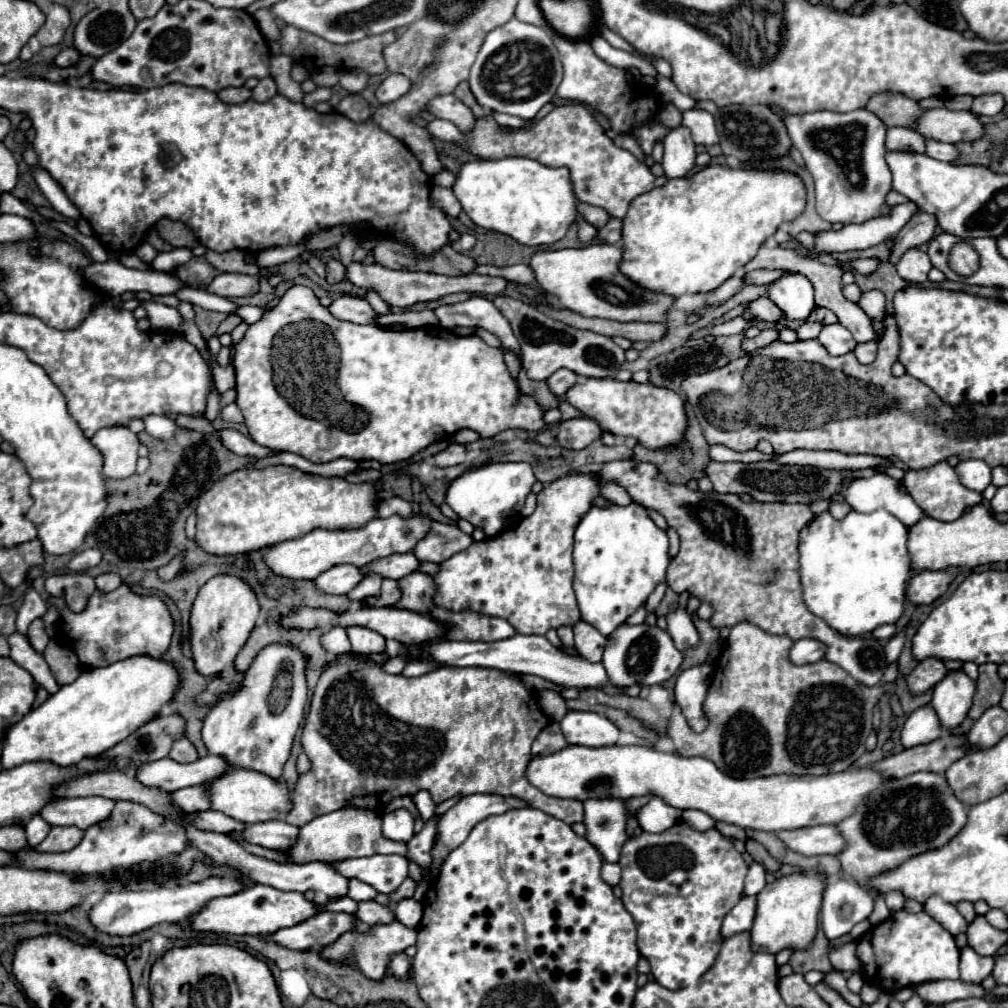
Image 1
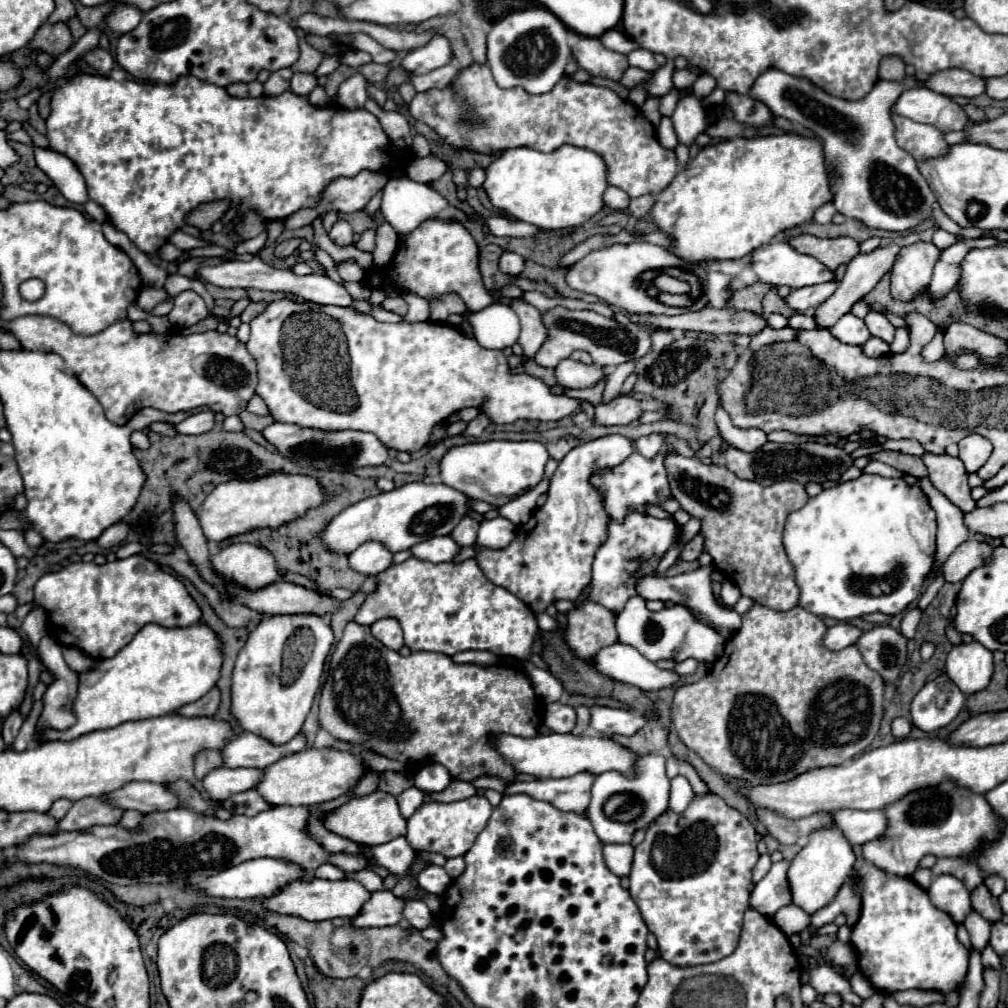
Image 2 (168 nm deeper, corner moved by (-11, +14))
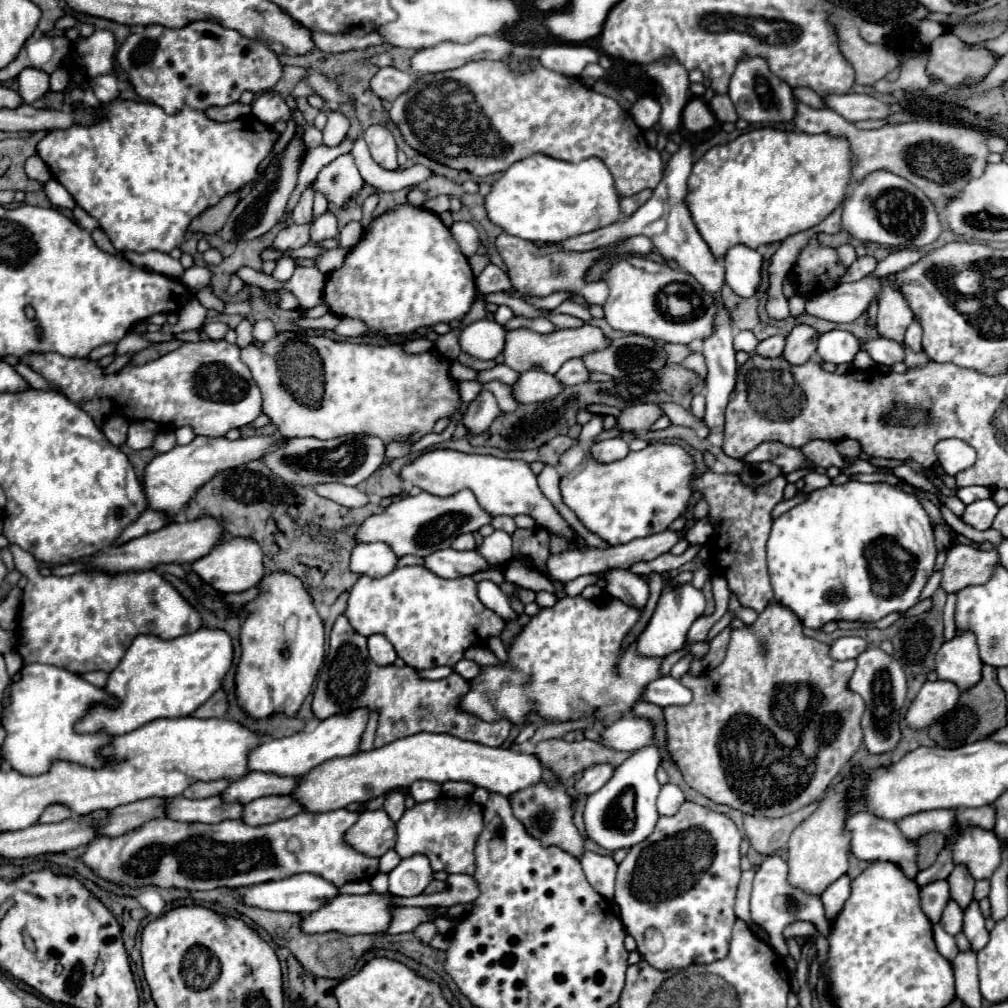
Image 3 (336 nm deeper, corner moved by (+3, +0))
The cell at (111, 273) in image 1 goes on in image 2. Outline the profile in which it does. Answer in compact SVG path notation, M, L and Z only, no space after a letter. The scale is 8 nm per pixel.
M258 255L252 261L226 261L216 267L200 267L196 271L196 275L204 277L206 281L210 281L212 285L218 285L218 287L244 287L244 289L254 287L254 289L262 289L262 291L276 291L276 293L294 295L300 301L312 301L312 303L320 303L320 305L348 307L352 303L352 297L348 295L348 291L342 285L336 285L330 277L318 275L318 273L294 275L292 269L276 269L272 265L266 265Z

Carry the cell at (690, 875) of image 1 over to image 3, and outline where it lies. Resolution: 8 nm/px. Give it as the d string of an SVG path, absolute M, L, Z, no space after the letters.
M684 803L676 815L672 817L660 817L658 823L656 823L656 829L654 833L644 839L642 843L634 845L628 849L628 855L626 859L620 863L618 867L618 877L616 877L616 893L614 893L614 901L620 905L620 919L626 927L626 931L634 937L636 945L638 945L638 951L644 955L644 959L658 971L670 971L670 969L684 969L684 967L690 967L690 965L710 965L714 961L720 961L728 955L728 943L730 943L730 931L732 931L732 925L736 921L736 915L734 915L734 897L736 897L736 887L738 887L738 881L740 881L740 841L742 841L742 835L740 831L736 829L734 821L722 813L714 813L706 807L700 807L696 803Z

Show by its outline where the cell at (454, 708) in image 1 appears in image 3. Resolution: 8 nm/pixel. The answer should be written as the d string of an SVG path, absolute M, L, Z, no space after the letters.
M340 615L336 619L334 627L332 627L330 649L328 649L324 667L320 667L318 677L320 677L320 685L316 685L314 699L312 699L314 717L324 721L324 719L328 719L332 715L346 715L352 709L368 707L370 711L378 713L378 729L376 729L374 747L384 747L386 743L392 743L394 739L402 739L402 737L408 737L408 735L414 735L414 733L420 733L420 731L450 733L454 737L468 739L468 741L478 741L478 743L488 745L488 747L502 747L504 741L510 735L510 729L512 729L512 723L506 717L488 723L488 721L482 721L478 715L472 715L468 711L460 711L462 709L460 701L472 689L472 683L462 679L462 675L458 675L458 673L452 673L446 679L432 681L432 679L420 677L420 673L410 665L404 665L404 667L396 667L396 665L380 667L380 665L372 663L372 659L368 657L368 649L366 649L366 637L362 637L356 631L352 631L352 627L350 627L350 623L348 623L348 619L344 615Z

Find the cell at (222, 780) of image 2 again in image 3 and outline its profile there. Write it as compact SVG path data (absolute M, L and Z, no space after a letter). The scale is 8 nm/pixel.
M248 773L242 779L236 779L220 795L224 803L250 803L252 799L266 795L288 795L296 787L296 777L278 777L264 773Z

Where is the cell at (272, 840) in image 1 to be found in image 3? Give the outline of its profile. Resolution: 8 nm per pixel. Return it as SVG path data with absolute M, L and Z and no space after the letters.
M390 849L388 853L384 853L384 855L380 857L380 867L378 867L378 871L382 871L382 873L390 873L398 863L400 863L398 853L396 853L394 849Z

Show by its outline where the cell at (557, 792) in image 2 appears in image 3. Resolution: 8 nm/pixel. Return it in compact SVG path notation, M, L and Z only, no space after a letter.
M594 765L594 767L586 769L582 779L578 779L574 785L576 793L578 795L590 795L590 793L598 791L612 777L612 771L614 771L612 765Z

